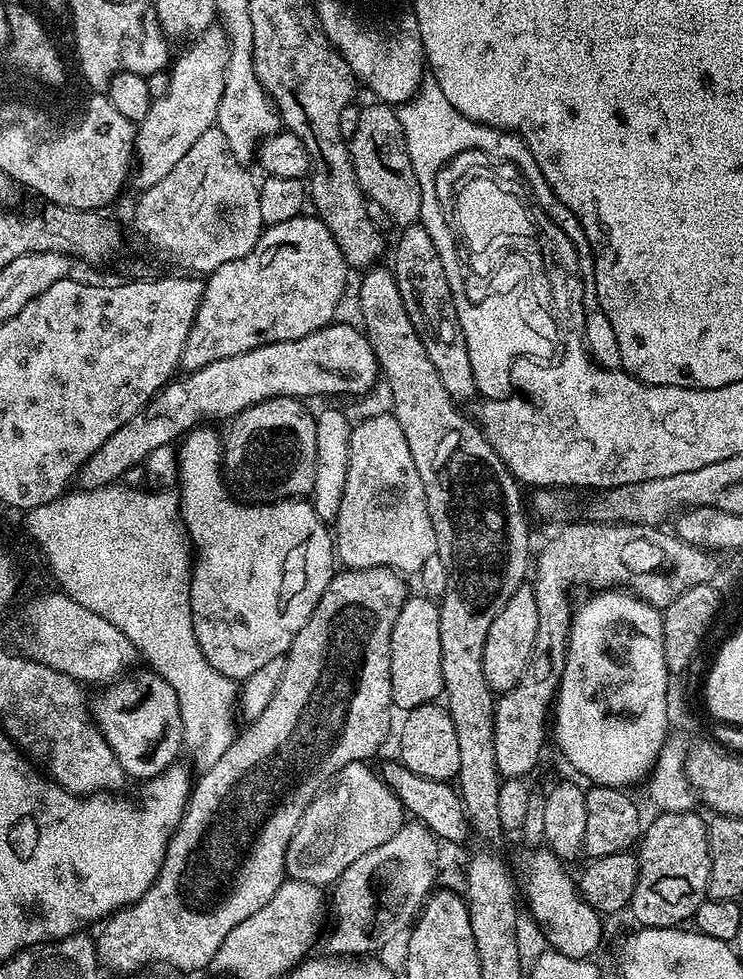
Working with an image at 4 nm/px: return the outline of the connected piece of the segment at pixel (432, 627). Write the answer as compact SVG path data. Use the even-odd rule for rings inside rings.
M409 595L408 601L398 610L394 630L390 634L390 694L392 708L407 714L413 708L439 701L444 694L442 682L442 637L438 635L440 625L440 605L427 595Z

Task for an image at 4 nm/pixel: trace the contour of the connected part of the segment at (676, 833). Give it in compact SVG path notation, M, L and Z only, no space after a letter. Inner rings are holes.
M660 812L649 824L647 821L638 841L638 880L630 905L630 913L637 920L637 925L646 928L674 928L683 925L683 920L691 921L695 917L698 906L706 899L710 878L708 826L705 817L700 817L698 812Z

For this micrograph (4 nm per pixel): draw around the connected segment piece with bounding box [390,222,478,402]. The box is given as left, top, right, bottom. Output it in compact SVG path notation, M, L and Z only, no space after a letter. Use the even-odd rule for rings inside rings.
M419 222L407 225L401 232L404 233L396 240L390 267L392 275L396 277L398 294L402 294L402 306L406 306L406 314L410 314L414 330L418 330L422 346L426 346L426 354L430 354L434 370L438 370L438 378L442 378L446 394L450 394L450 398L457 402L477 399L466 338L458 322L446 270L442 270L442 258L438 258L438 250L434 250L434 238L430 238L430 234Z

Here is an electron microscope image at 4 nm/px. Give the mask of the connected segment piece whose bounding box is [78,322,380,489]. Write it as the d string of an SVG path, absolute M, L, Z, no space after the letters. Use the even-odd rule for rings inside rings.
M333 322L327 324L324 328L320 328L317 332L306 334L302 338L294 338L286 342L274 342L266 346L258 346L254 350L246 350L246 354L234 354L234 358L222 358L218 362L212 362L210 366L199 368L197 372L190 372L181 375L179 378L173 378L145 404L142 410L138 410L138 414L134 414L134 418L130 418L130 422L126 422L122 426L118 426L118 430L114 430L114 434L110 434L110 438L106 438L106 442L102 442L102 446L98 446L98 450L94 450L94 454L90 454L90 458L80 468L78 473L78 484L81 489L85 488L105 488L108 484L115 484L123 481L127 477L128 472L132 468L139 468L143 464L146 454L151 454L152 451L158 450L158 446L166 446L173 442L179 441L183 434L190 432L193 428L203 425L205 422L216 422L212 420L224 420L223 422L231 421L232 417L236 416L242 410L246 410L250 406L254 406L263 400L269 400L275 396L295 396L297 398L309 398L308 396L360 396L363 392L368 392L375 386L376 380L380 376L380 364L376 361L374 350L370 346L367 336L359 327L356 328L352 324L340 324L341 322Z

